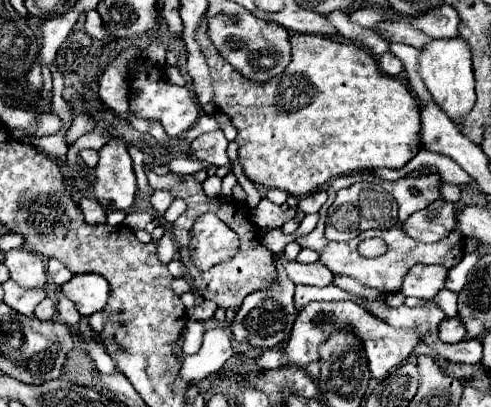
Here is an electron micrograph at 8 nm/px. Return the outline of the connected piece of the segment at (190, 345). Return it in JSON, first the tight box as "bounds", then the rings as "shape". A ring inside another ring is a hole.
{"bounds":[182,319,204,353],"shape":[[[188,319],[184,329],[182,329],[182,337],[184,337],[182,351],[184,353],[196,353],[200,349],[200,345],[202,345],[202,335],[204,335],[202,323],[198,323],[194,319]]]}

